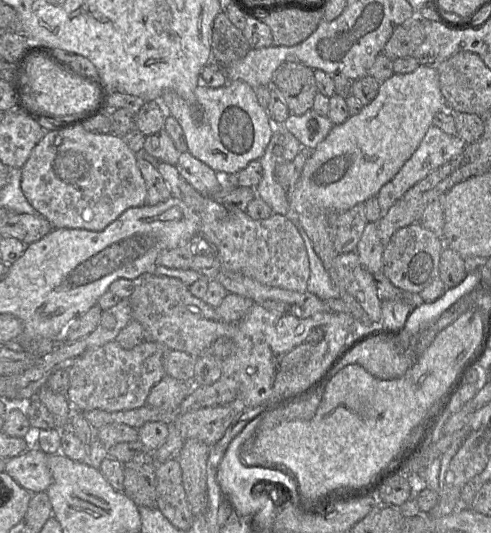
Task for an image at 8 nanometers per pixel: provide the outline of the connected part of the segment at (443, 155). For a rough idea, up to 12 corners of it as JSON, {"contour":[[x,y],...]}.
{"contour":[[432,124],[376,195],[381,217],[467,143]]}

